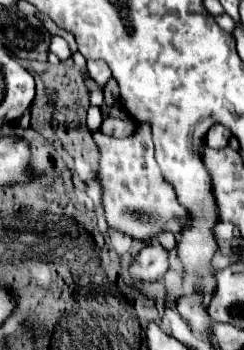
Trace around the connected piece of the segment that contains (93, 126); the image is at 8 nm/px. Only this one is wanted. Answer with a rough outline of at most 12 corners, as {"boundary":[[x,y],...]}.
{"boundary":[[99,107],[87,110],[86,127],[91,132],[100,129],[102,114]]}

